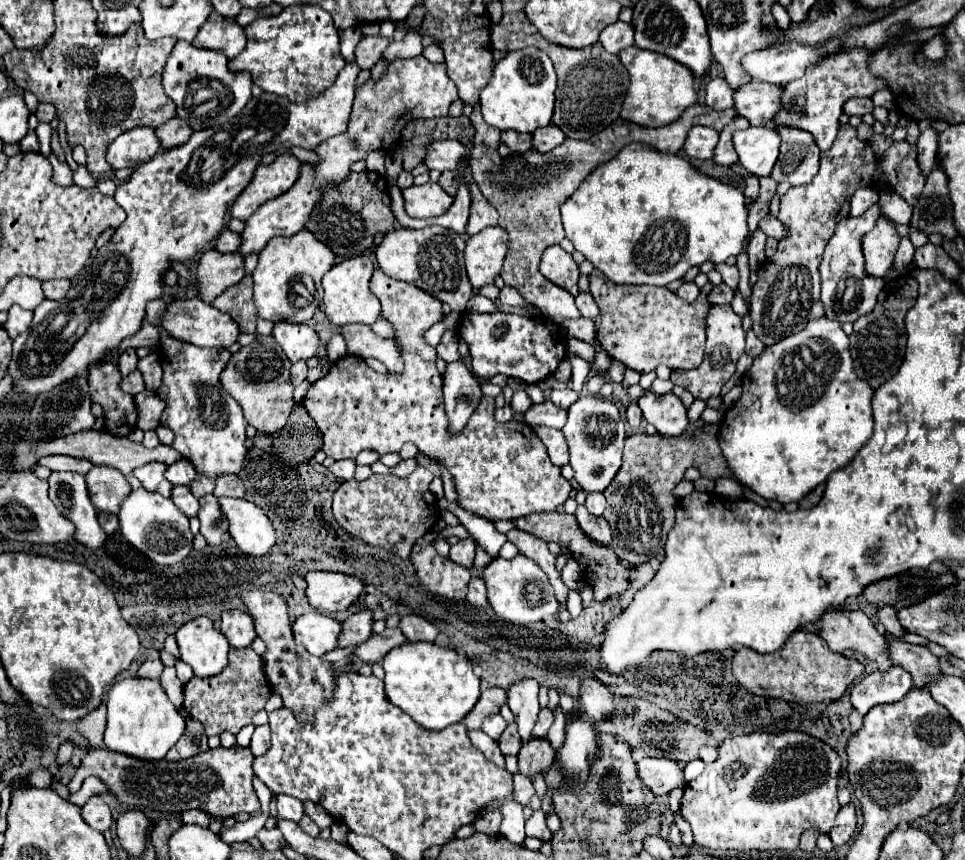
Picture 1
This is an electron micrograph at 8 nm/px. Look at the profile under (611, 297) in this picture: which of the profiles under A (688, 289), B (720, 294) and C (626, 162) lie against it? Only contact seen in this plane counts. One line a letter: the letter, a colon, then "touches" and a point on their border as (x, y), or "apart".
A: touches (685, 300)
B: touches (708, 295)
C: touches (627, 283)

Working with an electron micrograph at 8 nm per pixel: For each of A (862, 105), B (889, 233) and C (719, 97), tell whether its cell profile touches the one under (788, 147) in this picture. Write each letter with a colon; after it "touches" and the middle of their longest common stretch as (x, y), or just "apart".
A: apart
B: apart
C: apart

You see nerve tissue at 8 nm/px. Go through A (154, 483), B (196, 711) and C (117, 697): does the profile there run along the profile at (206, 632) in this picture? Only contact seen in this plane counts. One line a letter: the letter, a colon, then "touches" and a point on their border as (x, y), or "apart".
A: apart
B: touches (220, 671)
C: apart

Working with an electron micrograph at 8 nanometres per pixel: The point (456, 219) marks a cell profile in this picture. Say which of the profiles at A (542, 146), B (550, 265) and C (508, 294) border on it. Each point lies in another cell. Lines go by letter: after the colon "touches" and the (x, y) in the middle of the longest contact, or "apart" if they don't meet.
A: apart
B: apart
C: apart

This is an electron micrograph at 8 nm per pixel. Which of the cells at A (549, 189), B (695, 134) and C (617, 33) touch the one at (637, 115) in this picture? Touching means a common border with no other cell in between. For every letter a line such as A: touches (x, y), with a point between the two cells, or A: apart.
A: touches (661, 124)
B: apart
C: touches (625, 48)

